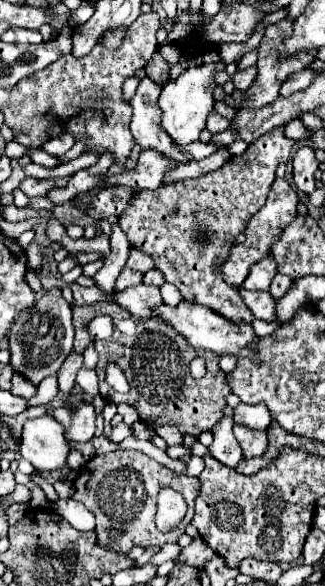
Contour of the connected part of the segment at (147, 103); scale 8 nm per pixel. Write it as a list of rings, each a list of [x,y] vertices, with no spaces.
[[[145,77],[139,83],[135,97],[131,99],[131,107],[133,107],[131,133],[135,137],[135,143],[141,149],[157,151],[171,161],[189,163],[189,161],[193,161],[193,155],[177,149],[171,143],[171,137],[167,133],[163,133],[163,129],[159,125],[159,121],[161,121],[161,109],[157,107],[159,93],[161,93],[161,87],[155,85],[149,77]]]

